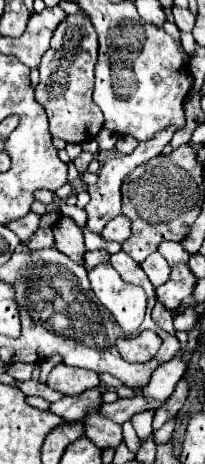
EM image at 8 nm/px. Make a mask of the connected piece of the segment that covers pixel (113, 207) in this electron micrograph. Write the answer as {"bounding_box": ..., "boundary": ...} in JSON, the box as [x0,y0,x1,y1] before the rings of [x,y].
{"bounding_box":[85,128,177,234],"boundary":[[[165,128],[163,132],[159,132],[159,136],[153,136],[153,138],[147,140],[147,142],[139,142],[139,146],[137,146],[131,154],[109,158],[109,160],[101,166],[97,184],[93,184],[93,186],[87,188],[91,200],[89,200],[89,204],[85,206],[85,212],[87,212],[87,216],[89,216],[89,220],[87,220],[87,228],[89,228],[91,232],[101,234],[101,230],[105,228],[105,224],[107,224],[111,218],[115,218],[115,216],[121,214],[121,182],[123,182],[123,178],[127,176],[127,172],[131,172],[131,170],[137,168],[139,164],[143,164],[143,162],[147,162],[147,160],[159,156],[161,150],[163,150],[163,146],[171,142],[175,130],[177,130],[177,128]]]}

